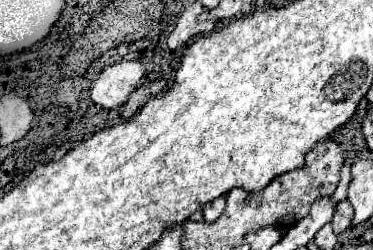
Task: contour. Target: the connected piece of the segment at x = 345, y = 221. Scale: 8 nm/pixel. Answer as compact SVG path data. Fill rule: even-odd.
M345 199L345 201L339 203L339 207L337 207L337 211L335 211L335 217L333 217L333 221L331 221L333 231L335 231L335 233L343 233L343 231L351 225L351 219L353 219L353 207L351 207L351 203Z

